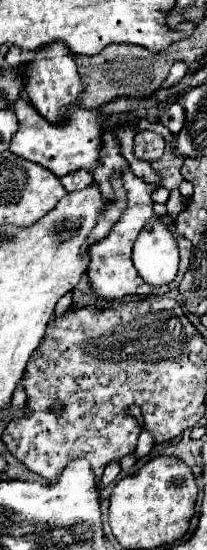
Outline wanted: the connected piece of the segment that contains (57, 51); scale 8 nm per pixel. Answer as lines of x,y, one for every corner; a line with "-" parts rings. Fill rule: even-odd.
49,44
39,48
35,54
33,64
29,64
27,74
27,96
31,98
31,104
37,108
37,112
51,124
61,124
67,118
69,108
79,106
79,96
83,92
83,84
77,72
77,66
73,62
71,52
65,44
-
47,56
47,58
43,58

